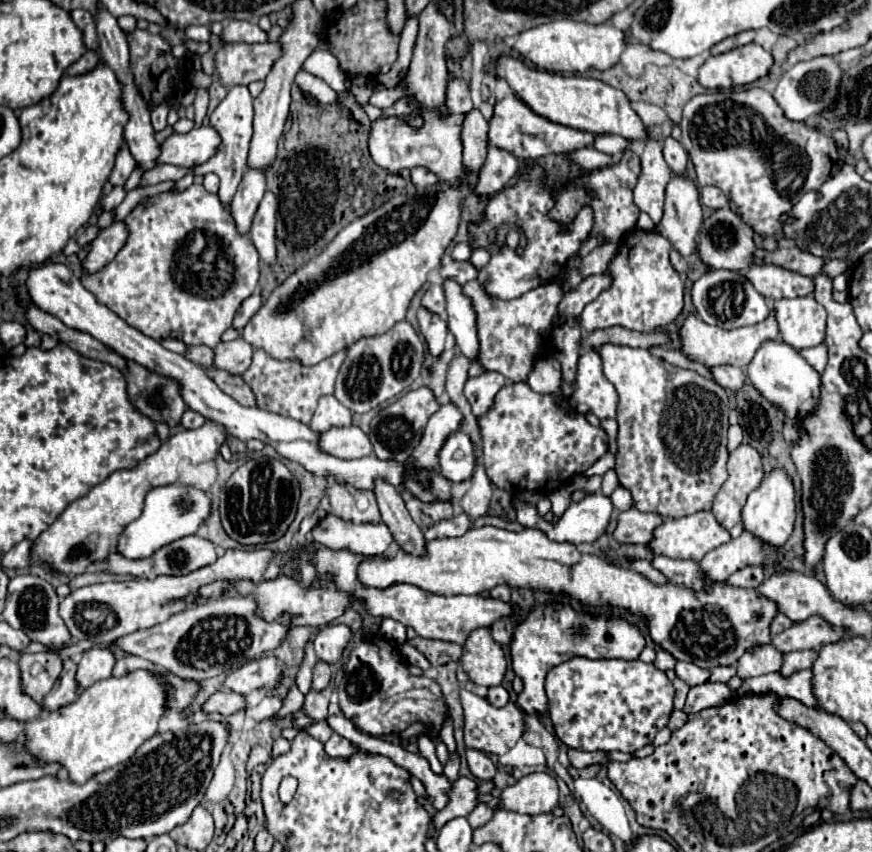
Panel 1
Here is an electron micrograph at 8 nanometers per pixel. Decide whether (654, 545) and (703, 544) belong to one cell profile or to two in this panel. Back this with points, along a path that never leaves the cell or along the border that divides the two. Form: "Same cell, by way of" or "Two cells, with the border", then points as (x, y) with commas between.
Same cell, by way of (692, 533)

